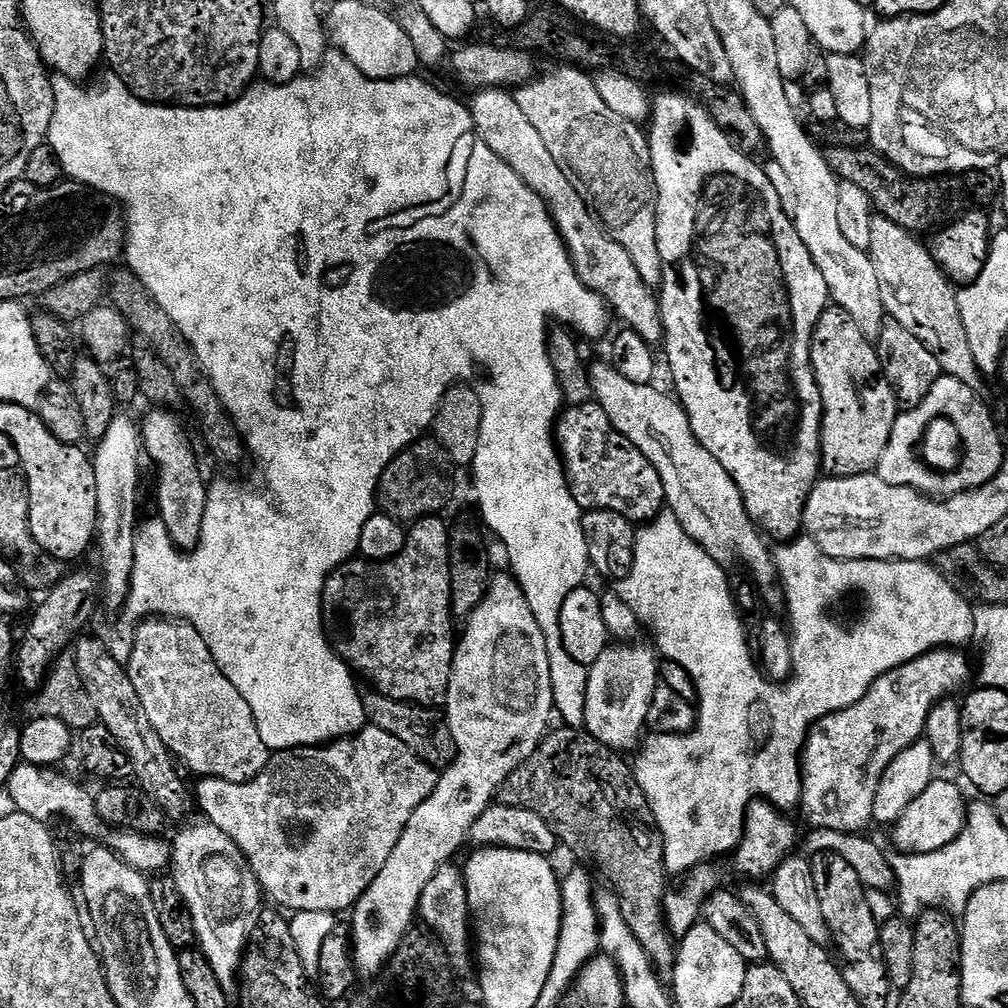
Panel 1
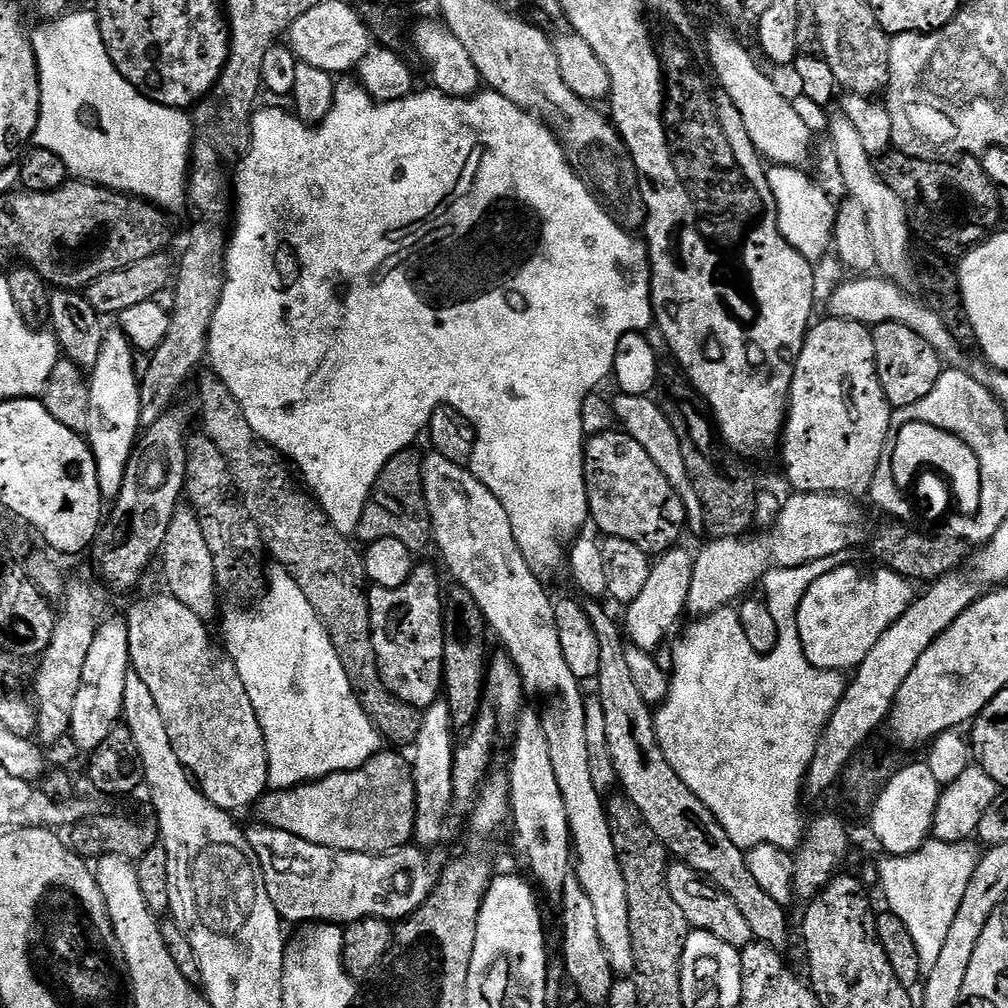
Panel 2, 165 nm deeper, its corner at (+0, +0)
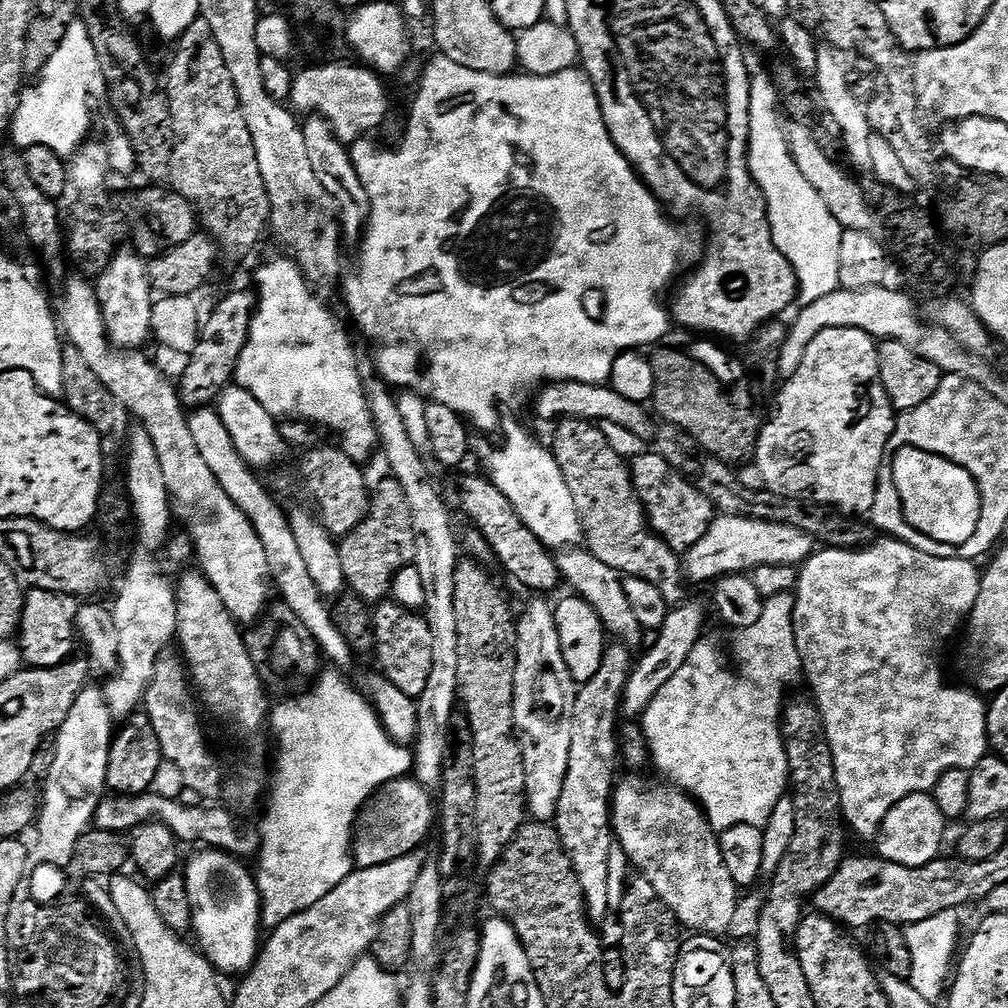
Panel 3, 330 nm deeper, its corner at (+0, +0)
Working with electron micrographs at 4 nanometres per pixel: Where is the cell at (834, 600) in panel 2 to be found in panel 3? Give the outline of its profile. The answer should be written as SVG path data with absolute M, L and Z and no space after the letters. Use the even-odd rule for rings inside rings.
M880 538L868 545L867 548L853 550L850 548L825 548L813 551L812 555L804 561L799 569L799 580L794 589L796 605L794 606L794 638L798 646L798 654L800 655L800 666L803 675L806 677L806 684L812 687L810 693L811 699L816 705L816 709L822 714L822 722L826 730L826 738L830 742L830 750L834 754L834 770L836 771L836 781L838 782L838 794L840 795L840 811L844 814L844 823L860 840L875 841L880 834L880 827L886 818L886 814L890 814L890 810L894 810L894 806L898 806L898 802L902 802L902 798L910 798L914 794L922 794L923 792L931 793L935 789L938 778L942 778L942 774L946 774L950 770L962 770L968 772L976 768L978 762L982 762L985 756L989 755L990 745L988 742L988 704L985 697L979 691L973 690L971 687L955 688L952 684L944 681L944 651L948 648L948 643L956 636L956 631L965 627L966 621L974 610L974 602L978 602L978 590L980 589L981 569L976 569L977 565L970 560L959 560L958 558L938 558L934 554L926 554L922 550L918 550L909 544L903 544L901 540L893 540L891 538Z

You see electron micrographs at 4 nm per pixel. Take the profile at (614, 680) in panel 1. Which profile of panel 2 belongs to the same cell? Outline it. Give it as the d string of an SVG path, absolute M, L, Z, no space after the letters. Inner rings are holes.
M684 546L671 548L663 553L653 563L650 578L646 578L646 586L634 602L626 606L628 612L622 616L622 627L630 641L631 647L641 648L644 652L653 653L659 644L669 639L672 627L680 620L680 615L685 615L690 594L690 578L692 577L693 553L687 552Z

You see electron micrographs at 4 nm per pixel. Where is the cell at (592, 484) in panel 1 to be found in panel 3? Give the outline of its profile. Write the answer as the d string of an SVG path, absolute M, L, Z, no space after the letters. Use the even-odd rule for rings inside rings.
M647 450L641 456L630 460L632 484L640 499L652 531L660 536L678 554L683 554L702 542L706 530L710 530L714 519L712 503L684 477L666 458L662 458L654 450Z

